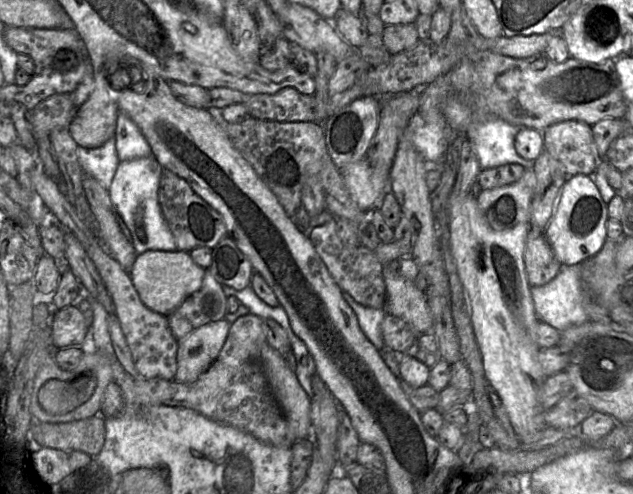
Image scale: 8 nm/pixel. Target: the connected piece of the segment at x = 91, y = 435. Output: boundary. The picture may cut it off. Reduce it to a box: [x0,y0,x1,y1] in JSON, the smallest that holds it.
[29,414,105,457]

